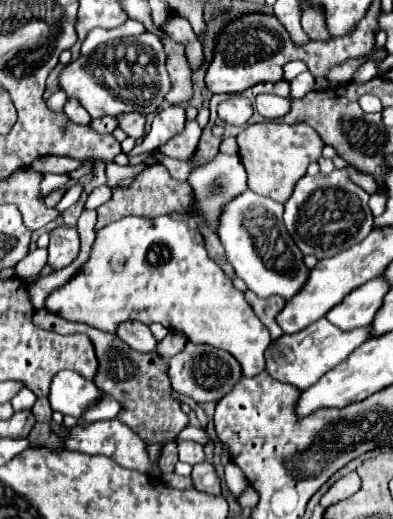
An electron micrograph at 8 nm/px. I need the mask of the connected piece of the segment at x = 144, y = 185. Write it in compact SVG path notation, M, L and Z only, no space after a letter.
M151 165L147 167L141 175L135 177L135 181L129 187L117 187L113 189L113 197L97 209L99 217L97 217L97 225L95 231L103 229L107 223L119 221L127 215L137 215L137 217L159 217L159 215L171 215L171 213L179 213L179 215L191 215L195 213L195 195L191 191L189 183L181 183L175 181L167 169L163 165Z

